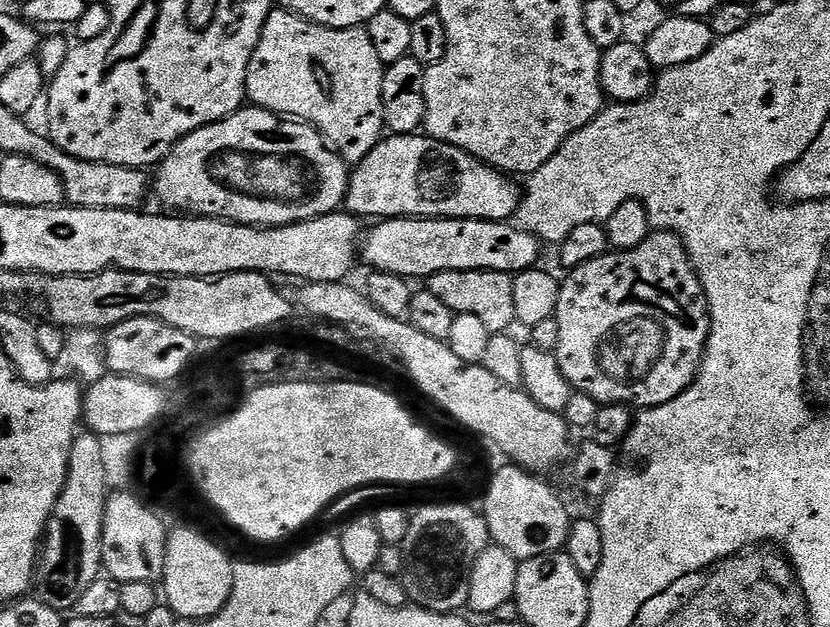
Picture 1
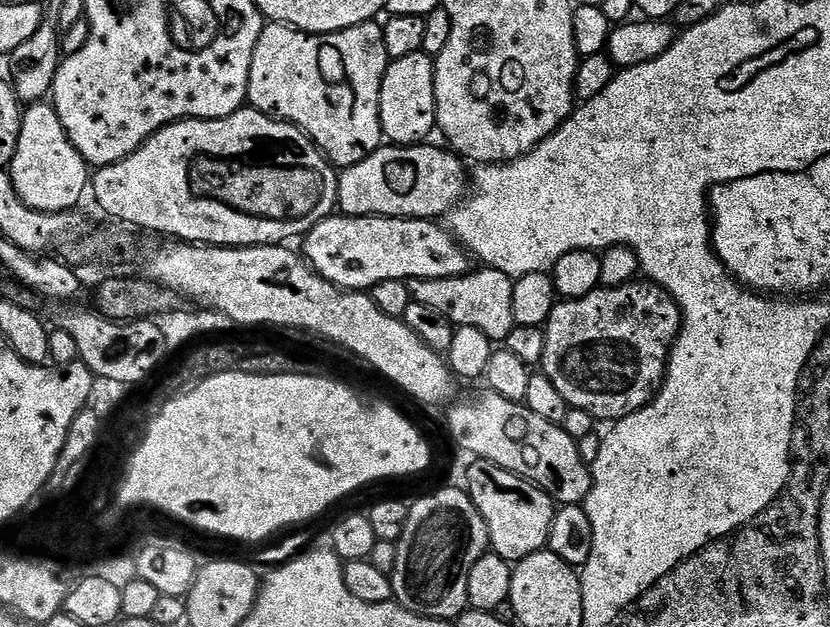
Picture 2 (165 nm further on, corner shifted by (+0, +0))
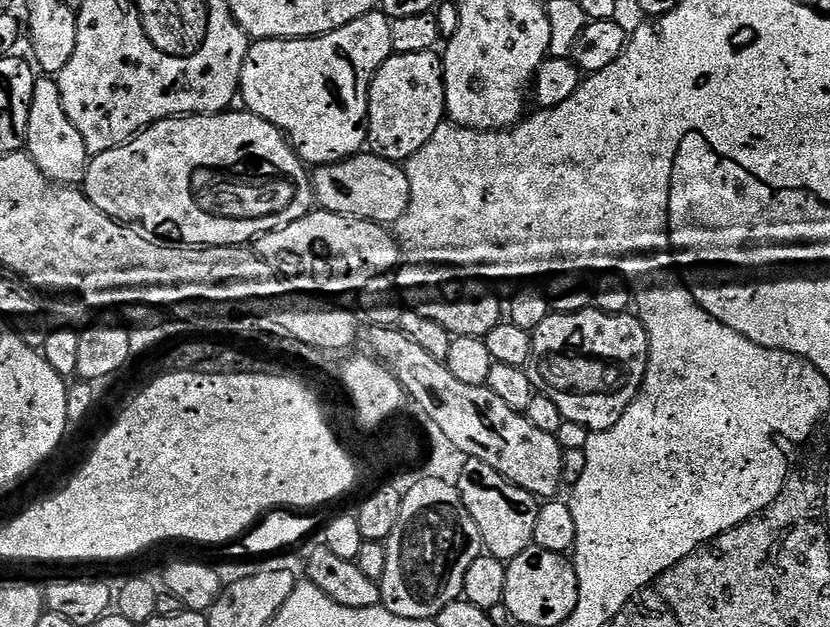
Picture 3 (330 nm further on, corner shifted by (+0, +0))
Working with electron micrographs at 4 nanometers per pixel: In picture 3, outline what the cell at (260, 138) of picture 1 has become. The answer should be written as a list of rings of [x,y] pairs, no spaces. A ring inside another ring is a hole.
[[[247,110],[232,111],[193,114],[177,116],[171,120],[160,120],[157,124],[145,128],[137,136],[133,136],[128,143],[91,157],[88,161],[88,173],[82,185],[84,195],[90,198],[90,202],[94,202],[94,206],[98,206],[98,210],[102,210],[102,214],[114,218],[119,224],[127,224],[139,230],[149,240],[186,248],[248,246],[255,241],[256,237],[266,234],[270,230],[278,230],[290,226],[290,222],[298,222],[298,218],[308,215],[314,208],[314,193],[309,169],[304,161],[296,155],[296,149],[292,147],[288,137],[279,128],[275,128],[270,122],[258,118]]]

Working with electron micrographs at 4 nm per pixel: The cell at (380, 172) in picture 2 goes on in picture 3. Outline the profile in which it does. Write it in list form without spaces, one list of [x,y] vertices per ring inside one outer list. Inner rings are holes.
[[[375,154],[351,156],[340,164],[321,164],[311,173],[314,200],[325,212],[353,216],[359,220],[372,220],[385,226],[395,225],[408,209],[408,175],[399,163],[383,160]]]

